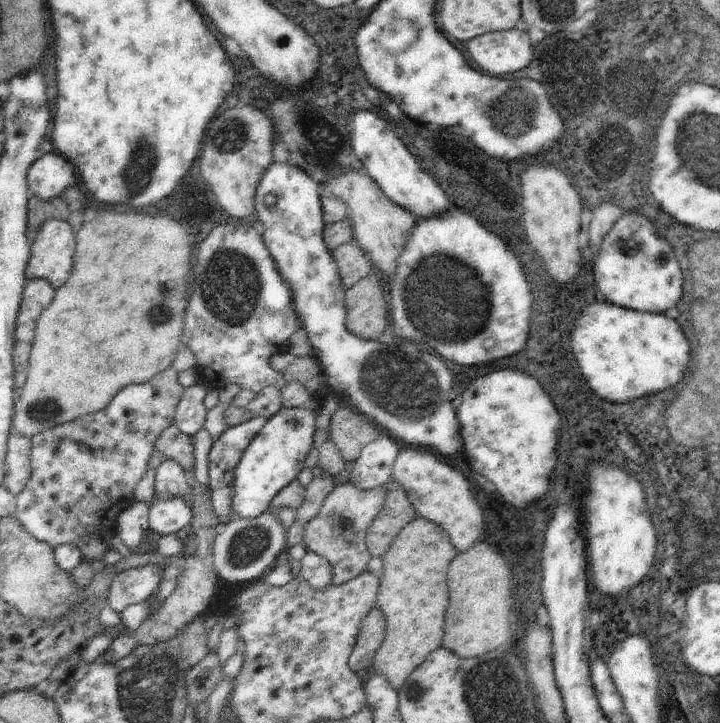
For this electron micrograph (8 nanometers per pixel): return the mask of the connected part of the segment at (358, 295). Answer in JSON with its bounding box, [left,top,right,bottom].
[345,270,390,340]

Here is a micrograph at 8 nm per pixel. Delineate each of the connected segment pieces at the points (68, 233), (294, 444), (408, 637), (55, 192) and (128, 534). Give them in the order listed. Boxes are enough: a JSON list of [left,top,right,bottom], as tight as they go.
[[25,219,74,288],[231,404,317,519],[370,517,457,691],[27,154,74,200],[116,501,151,554]]

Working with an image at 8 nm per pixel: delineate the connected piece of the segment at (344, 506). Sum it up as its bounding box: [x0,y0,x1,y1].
[303,481,387,584]

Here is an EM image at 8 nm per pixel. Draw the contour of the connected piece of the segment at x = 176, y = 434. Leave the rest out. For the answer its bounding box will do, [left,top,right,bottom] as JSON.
[155,423,193,472]

